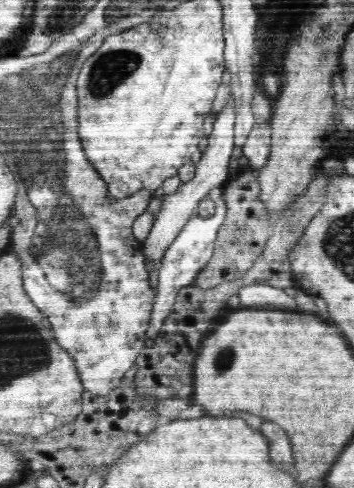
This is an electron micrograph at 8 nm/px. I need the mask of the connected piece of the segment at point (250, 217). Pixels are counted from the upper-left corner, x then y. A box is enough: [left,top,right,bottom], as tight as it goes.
[193,169,273,290]

